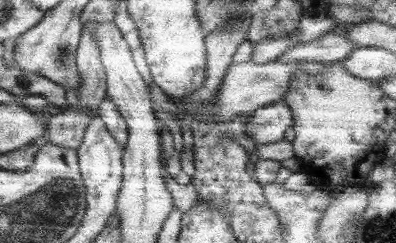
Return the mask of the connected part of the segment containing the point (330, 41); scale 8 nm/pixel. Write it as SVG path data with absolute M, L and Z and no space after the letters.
M342 31L333 32L314 41L295 45L292 49L283 51L283 54L279 55L275 61L280 63L314 62L323 64L340 61L343 63L357 48L357 45L348 39Z

